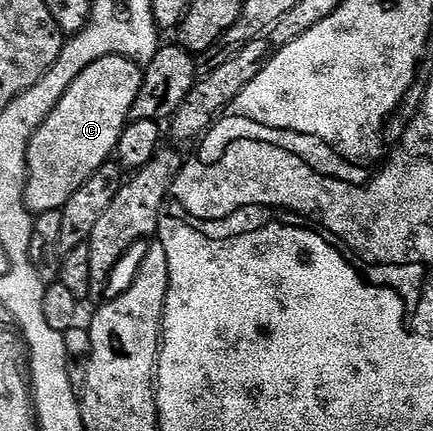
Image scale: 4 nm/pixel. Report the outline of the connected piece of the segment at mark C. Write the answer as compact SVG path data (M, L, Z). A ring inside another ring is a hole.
M113 54L88 64L88 68L72 80L60 104L52 108L28 144L26 207L31 215L61 210L68 196L72 196L96 168L115 157L122 130L131 121L130 113L136 102L136 92L140 92L142 71L139 63Z

